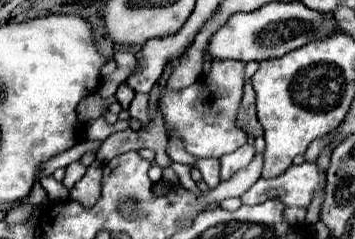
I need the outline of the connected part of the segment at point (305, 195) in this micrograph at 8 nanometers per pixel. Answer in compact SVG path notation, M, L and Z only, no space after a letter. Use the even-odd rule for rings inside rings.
M302 163L302 165L290 165L288 171L284 171L282 175L274 177L274 179L258 179L240 199L246 205L258 205L264 203L268 199L280 199L286 207L308 207L312 201L314 191L318 191L324 185L324 175L318 173L318 167L314 163Z

